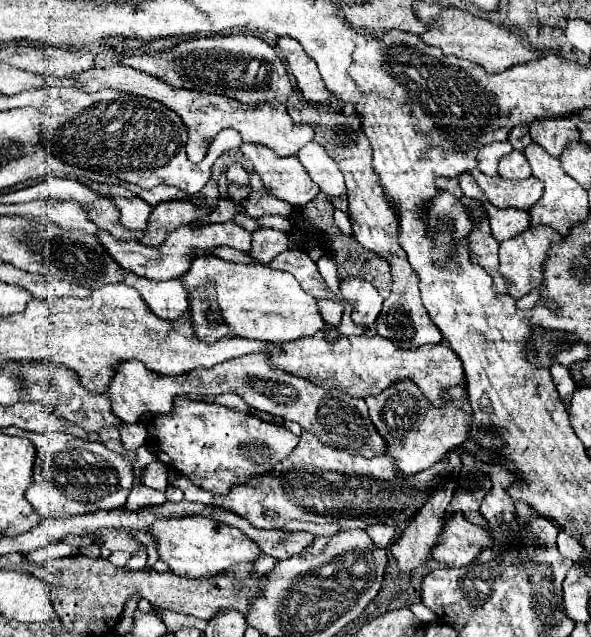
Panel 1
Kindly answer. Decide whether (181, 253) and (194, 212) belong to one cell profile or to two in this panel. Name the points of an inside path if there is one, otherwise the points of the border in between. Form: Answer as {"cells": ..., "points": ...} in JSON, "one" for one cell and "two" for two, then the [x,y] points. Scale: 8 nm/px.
{"cells":"two","points":[[142,242],[145,246],[161,247],[171,232],[178,230],[181,226],[198,222]]}

